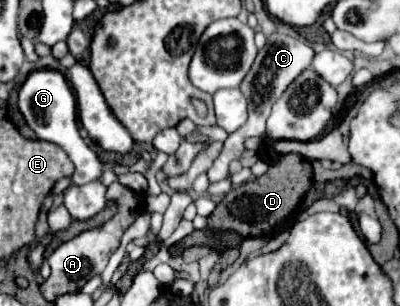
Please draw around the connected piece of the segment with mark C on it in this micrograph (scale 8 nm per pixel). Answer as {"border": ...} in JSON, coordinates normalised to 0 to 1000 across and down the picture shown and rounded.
{"border":[[[683,105],[678,118],[668,118],[668,144],[648,163],[628,229],[618,235],[618,248],[608,255],[598,294],[608,301],[608,314],[618,320],[618,340],[623,340],[623,386],[613,399],[613,412],[603,425],[593,425],[583,444],[573,438],[573,451],[563,458],[558,471],[558,490],[553,503],[543,510],[543,523],[533,529],[533,542],[523,549],[518,575],[523,575],[523,595],[548,595],[558,582],[568,582],[573,569],[573,529],[578,523],[593,523],[603,516],[608,490],[613,490],[613,458],[628,451],[628,444],[658,444],[663,438],[663,392],[678,366],[678,346],[683,333],[718,294],[718,281],[758,235],[778,216],[778,196],[788,183],[788,163],[778,150],[768,150],[758,131],[738,124],[738,118],[713,118],[703,105]]]}

